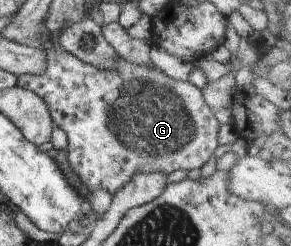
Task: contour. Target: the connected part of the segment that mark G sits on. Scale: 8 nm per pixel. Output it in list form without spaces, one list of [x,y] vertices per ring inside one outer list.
[[[45,21],[41,22],[41,34],[39,34],[39,38],[41,38],[42,50],[45,52],[45,58],[47,58],[47,62],[45,63],[45,74],[39,74],[39,76],[22,74],[17,77],[16,86],[31,90],[33,94],[37,94],[37,96],[45,102],[46,106],[49,108],[49,116],[51,116],[53,128],[61,129],[65,132],[67,138],[67,154],[65,154],[65,158],[67,158],[69,168],[71,168],[71,172],[77,176],[77,180],[79,180],[89,192],[97,190],[97,188],[103,188],[103,190],[107,190],[107,192],[112,195],[113,192],[117,192],[119,186],[123,186],[125,182],[127,182],[129,176],[133,176],[133,174],[136,174],[137,172],[161,172],[169,174],[169,172],[173,172],[173,170],[197,170],[197,168],[202,167],[210,158],[211,153],[217,146],[216,135],[219,123],[205,104],[202,92],[192,83],[189,83],[189,81],[176,81],[170,79],[155,66],[145,66],[145,64],[139,64],[139,66],[137,66],[137,64],[131,64],[119,56],[115,58],[112,69],[106,71],[99,70],[99,68],[93,68],[93,66],[82,63],[72,54],[59,48],[56,43],[47,42],[45,38],[49,38],[49,34],[47,34],[47,30],[45,30]]]

